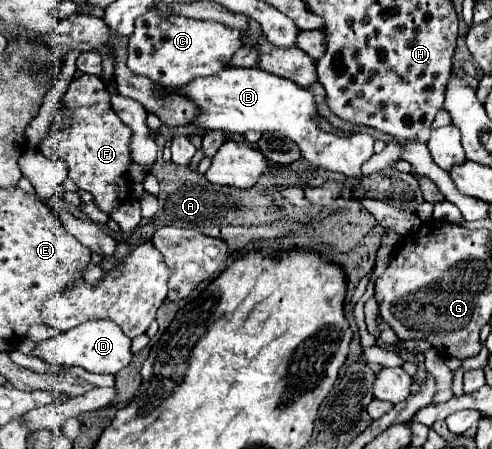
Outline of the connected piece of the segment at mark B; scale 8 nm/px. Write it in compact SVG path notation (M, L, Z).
M227 67L221 73L213 75L213 77L197 77L195 81L191 81L185 89L177 91L189 99L193 99L199 107L199 117L193 121L197 127L203 127L207 131L227 131L231 135L243 135L247 131L257 131L257 133L283 133L287 135L291 141L297 143L297 147L301 149L301 157L317 169L327 169L327 171L339 171L343 175L359 175L361 173L361 165L365 161L369 161L369 157L373 155L373 137L367 133L351 133L349 137L339 137L331 131L323 131L319 125L319 119L323 119L319 115L317 103L313 93L309 93L307 89L299 87L297 83L285 79L285 77L277 77L271 73L261 71L259 67L251 67L251 69L237 69L237 67Z

